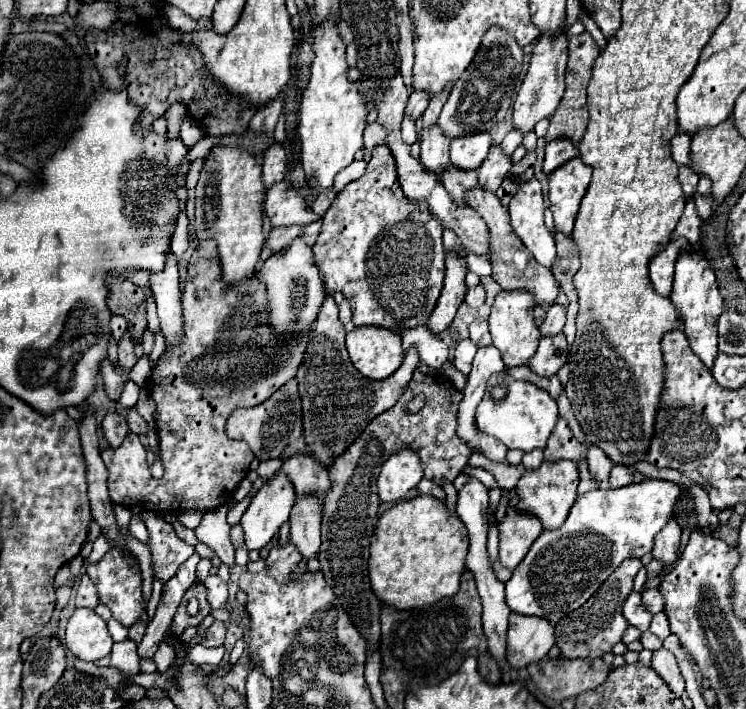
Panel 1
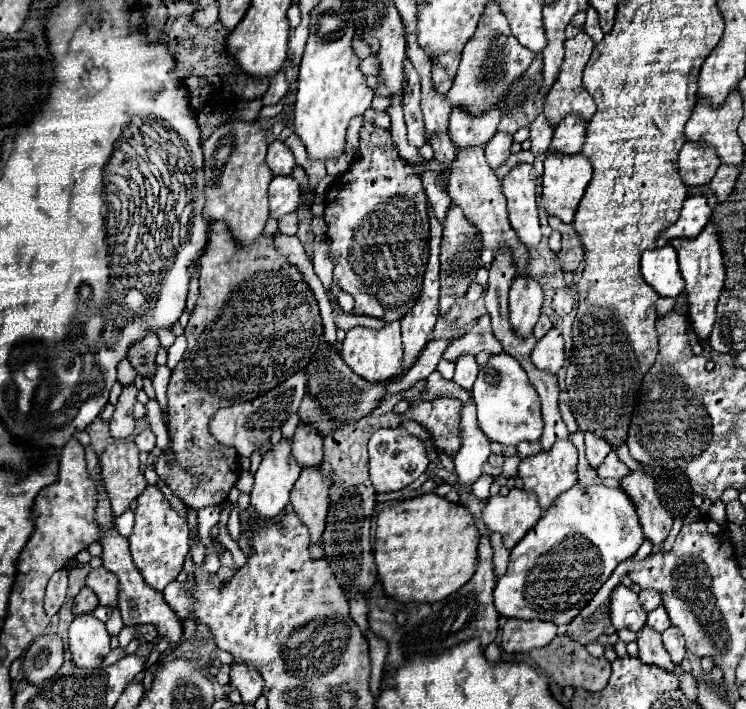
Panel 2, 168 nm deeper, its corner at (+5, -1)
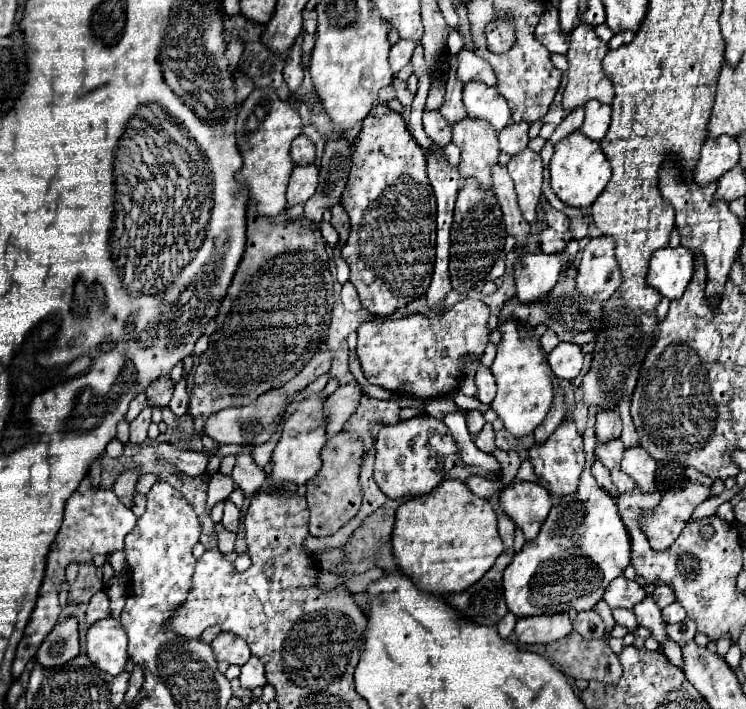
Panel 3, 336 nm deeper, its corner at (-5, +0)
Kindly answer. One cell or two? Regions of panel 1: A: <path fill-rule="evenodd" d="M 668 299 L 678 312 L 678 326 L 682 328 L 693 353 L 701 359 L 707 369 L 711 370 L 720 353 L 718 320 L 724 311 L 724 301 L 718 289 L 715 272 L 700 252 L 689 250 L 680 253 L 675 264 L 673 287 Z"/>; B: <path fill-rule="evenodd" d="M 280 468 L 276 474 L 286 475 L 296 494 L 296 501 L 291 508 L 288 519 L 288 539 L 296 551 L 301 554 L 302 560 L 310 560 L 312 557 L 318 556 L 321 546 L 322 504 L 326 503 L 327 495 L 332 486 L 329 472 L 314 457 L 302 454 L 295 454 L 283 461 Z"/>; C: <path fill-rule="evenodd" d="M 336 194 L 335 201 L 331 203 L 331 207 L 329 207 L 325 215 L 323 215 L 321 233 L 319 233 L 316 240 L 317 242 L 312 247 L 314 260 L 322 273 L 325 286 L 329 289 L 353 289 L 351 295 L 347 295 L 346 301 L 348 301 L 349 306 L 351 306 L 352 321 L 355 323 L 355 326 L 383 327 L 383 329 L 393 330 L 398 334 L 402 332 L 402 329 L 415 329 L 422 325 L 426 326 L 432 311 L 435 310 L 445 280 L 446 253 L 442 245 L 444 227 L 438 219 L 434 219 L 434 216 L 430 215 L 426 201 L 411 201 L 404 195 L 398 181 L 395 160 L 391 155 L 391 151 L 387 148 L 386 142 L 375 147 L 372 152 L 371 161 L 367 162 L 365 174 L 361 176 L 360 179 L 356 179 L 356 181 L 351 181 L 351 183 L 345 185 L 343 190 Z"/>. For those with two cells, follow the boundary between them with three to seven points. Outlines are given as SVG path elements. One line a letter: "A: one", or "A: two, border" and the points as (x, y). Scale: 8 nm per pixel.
A: one
B: two, border (296, 498), (308, 494), (313, 495), (322, 503)
C: one

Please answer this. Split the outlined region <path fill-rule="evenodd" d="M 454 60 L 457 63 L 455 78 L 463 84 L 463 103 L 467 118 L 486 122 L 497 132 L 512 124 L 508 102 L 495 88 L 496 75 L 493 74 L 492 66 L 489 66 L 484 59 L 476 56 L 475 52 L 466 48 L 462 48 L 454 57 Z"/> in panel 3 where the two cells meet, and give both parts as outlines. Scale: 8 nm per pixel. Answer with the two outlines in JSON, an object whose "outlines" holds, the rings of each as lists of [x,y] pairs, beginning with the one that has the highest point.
{"outlines":[[[[462,48],[454,57],[454,60],[457,63],[455,78],[463,86],[472,81],[495,86],[496,75],[493,74],[492,66],[489,66],[484,59],[476,56],[475,52]]],[[[467,83],[463,86],[463,103],[467,118],[486,122],[497,132],[513,123],[508,102],[495,86]]]]}

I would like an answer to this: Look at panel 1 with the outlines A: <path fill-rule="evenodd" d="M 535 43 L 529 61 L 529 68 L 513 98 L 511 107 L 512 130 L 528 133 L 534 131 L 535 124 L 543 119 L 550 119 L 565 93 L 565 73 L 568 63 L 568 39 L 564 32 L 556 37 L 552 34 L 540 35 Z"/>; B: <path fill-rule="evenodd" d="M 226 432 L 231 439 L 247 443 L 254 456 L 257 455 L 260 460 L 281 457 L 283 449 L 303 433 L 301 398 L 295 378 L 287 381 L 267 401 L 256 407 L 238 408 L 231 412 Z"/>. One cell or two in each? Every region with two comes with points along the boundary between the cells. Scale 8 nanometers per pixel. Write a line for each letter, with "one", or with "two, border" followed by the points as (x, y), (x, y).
A: one
B: one

